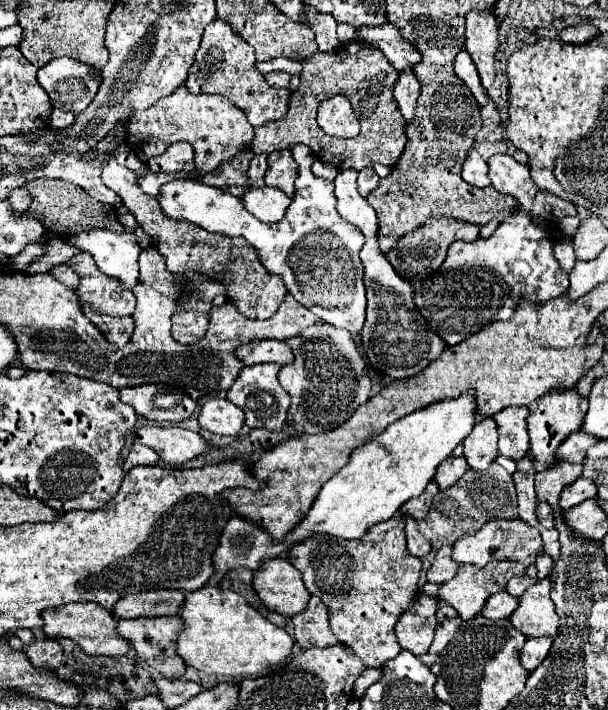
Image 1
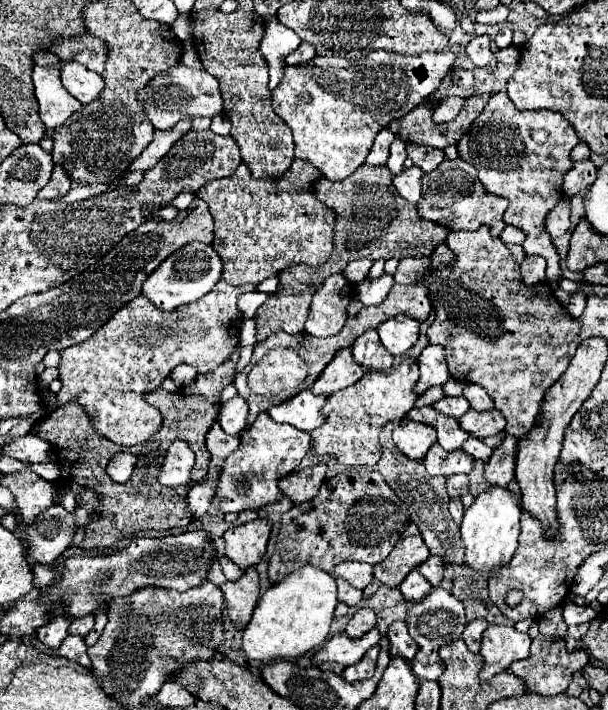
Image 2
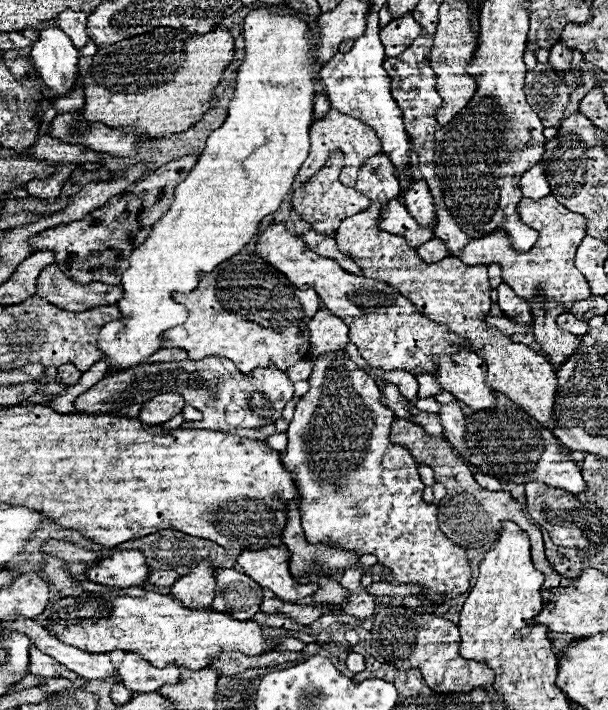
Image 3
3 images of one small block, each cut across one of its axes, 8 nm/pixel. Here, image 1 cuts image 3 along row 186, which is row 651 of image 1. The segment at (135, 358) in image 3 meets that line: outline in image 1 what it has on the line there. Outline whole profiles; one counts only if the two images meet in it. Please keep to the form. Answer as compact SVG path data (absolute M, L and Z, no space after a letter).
M204 586L184 596L180 618L184 630L178 634L178 656L206 674L230 678L257 678L266 668L280 664L292 652L292 636L268 622L240 594L218 586Z

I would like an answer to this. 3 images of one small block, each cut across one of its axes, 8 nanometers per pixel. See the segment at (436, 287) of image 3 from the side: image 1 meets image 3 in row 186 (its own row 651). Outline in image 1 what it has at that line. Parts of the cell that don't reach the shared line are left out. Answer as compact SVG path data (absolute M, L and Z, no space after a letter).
M396 514L394 518L376 524L376 528L370 528L370 532L362 540L348 542L348 540L334 540L332 536L312 536L310 540L296 544L288 554L288 560L302 572L308 592L318 596L326 604L334 636L342 644L348 644L358 656L362 656L362 660L366 660L366 666L374 668L382 668L386 660L392 660L400 654L402 648L394 634L394 624L418 596L418 576L422 562L406 552L404 526L406 526L404 518Z

